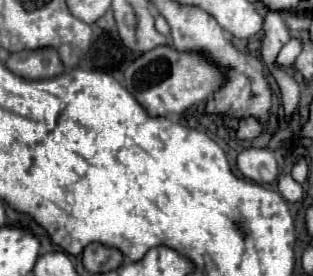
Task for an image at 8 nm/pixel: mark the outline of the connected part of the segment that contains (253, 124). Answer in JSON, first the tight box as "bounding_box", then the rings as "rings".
{"bounding_box":[236,117,262,141],"rings":[[[244,117],[244,119],[240,119],[240,123],[238,123],[236,139],[238,139],[238,141],[252,141],[252,139],[256,139],[260,133],[262,133],[262,127],[260,127],[258,119]]]}

